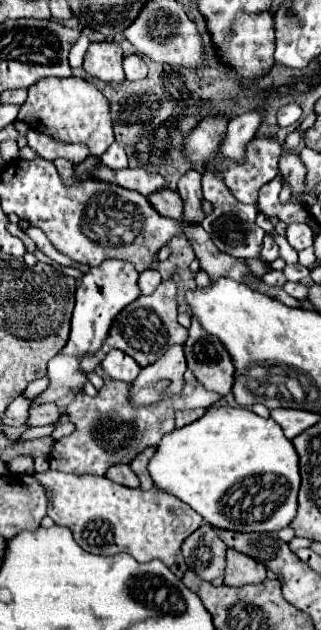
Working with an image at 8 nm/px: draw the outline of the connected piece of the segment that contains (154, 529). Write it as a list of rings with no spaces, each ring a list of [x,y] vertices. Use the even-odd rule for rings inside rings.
[[[48,469],[44,473],[34,473],[34,477],[46,489],[48,517],[58,525],[70,527],[82,549],[96,555],[114,555],[124,551],[138,561],[160,559],[178,577],[188,569],[180,553],[180,545],[202,525],[204,519],[174,495],[158,491],[158,487],[152,487],[150,491],[128,489],[104,475],[70,475]]]

